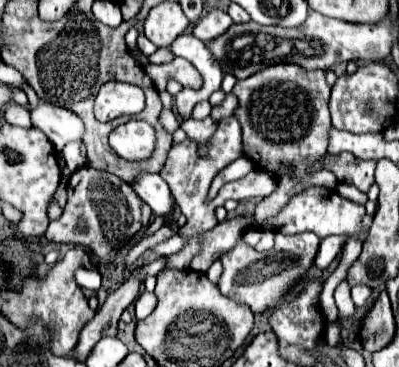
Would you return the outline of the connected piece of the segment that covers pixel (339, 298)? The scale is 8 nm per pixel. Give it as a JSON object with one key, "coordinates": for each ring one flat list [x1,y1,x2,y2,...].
{"coordinates":[[343,280,343,282,335,288,335,302,337,302,339,314,341,314,343,318,353,316,355,304,353,304,353,300,351,300,351,286,349,286,347,280]]}

